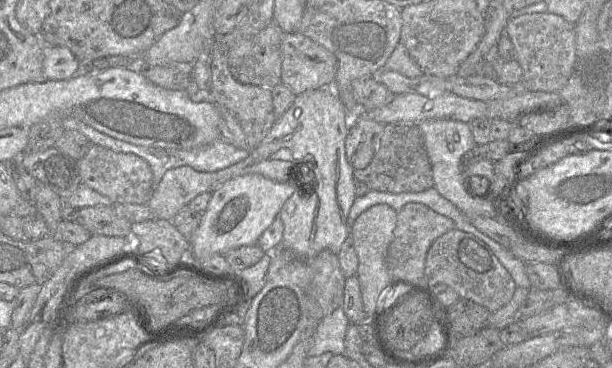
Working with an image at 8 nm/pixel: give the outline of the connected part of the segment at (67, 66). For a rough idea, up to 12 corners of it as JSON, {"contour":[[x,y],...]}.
{"contour":[[45,45],[46,80],[80,73],[80,61],[67,47]]}

